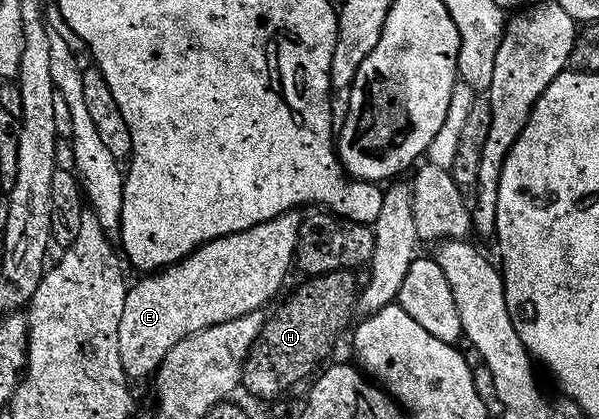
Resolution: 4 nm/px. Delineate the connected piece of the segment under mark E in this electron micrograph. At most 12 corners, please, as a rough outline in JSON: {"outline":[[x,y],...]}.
{"outline":[[303,217],[201,245],[132,284],[128,378],[197,331],[266,310]]}

